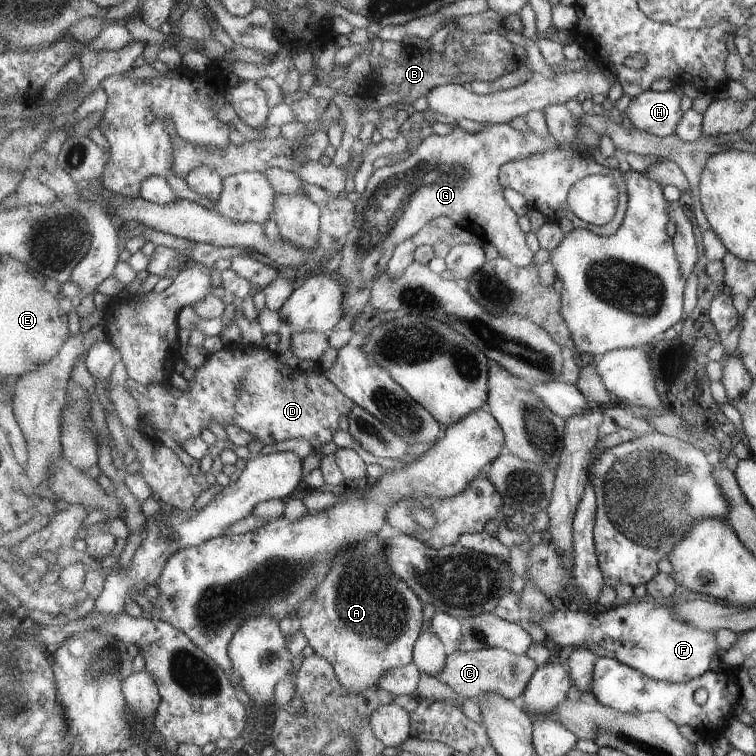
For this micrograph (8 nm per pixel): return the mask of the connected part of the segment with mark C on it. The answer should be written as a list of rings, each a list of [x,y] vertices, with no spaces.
[[[484,648],[479,652],[450,652],[445,668],[437,678],[451,686],[461,696],[475,698],[483,692],[497,692],[505,698],[518,701],[537,672],[537,662],[526,655],[518,655],[504,648]]]

